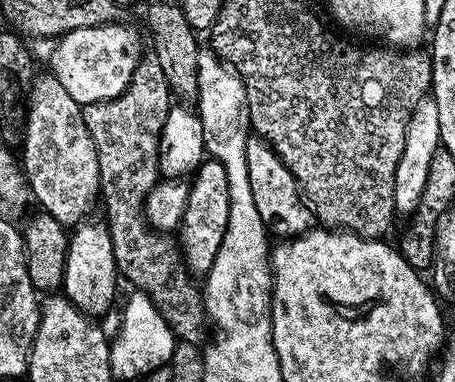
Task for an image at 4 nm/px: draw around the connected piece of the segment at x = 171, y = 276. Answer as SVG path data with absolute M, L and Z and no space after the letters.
M146 56L135 68L135 74L122 94L114 99L83 105L82 118L96 146L96 155L99 156L100 206L102 204L106 209L104 221L112 236L112 252L118 265L119 275L125 281L127 278L134 285L135 291L149 296L151 304L158 309L160 316L167 322L168 328L174 333L179 343L198 341L201 343L208 334L208 319L204 313L203 295L199 287L198 290L194 287L195 279L180 261L177 241L159 232L144 217L146 198L151 188L158 185L160 181L158 145L160 144L160 132L164 128L164 120L168 116L171 105L170 85L160 68L160 60L156 60L153 56Z

